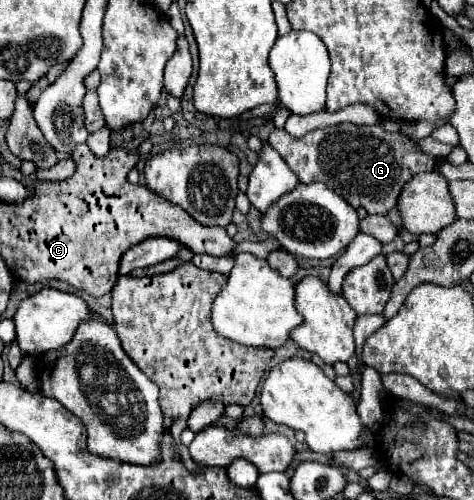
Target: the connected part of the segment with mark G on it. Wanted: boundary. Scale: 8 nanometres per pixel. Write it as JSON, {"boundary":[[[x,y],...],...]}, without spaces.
{"boundary":[[[344,122],[338,126],[316,128],[302,138],[292,138],[286,130],[272,130],[270,144],[300,182],[324,182],[348,204],[354,208],[362,206],[368,214],[386,214],[396,206],[402,186],[414,174],[430,172],[436,164],[436,158],[426,158],[408,136],[384,132],[378,124],[358,126]]]}

